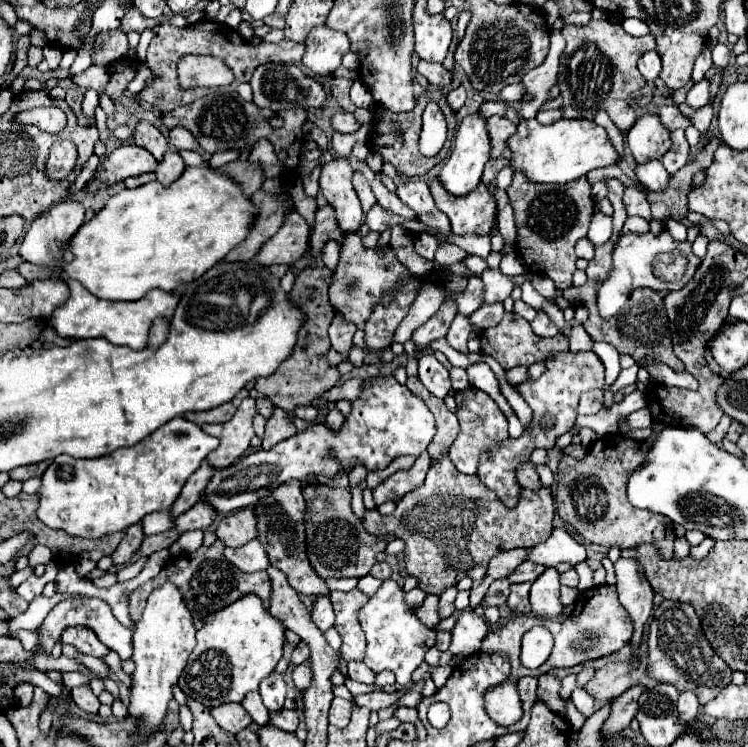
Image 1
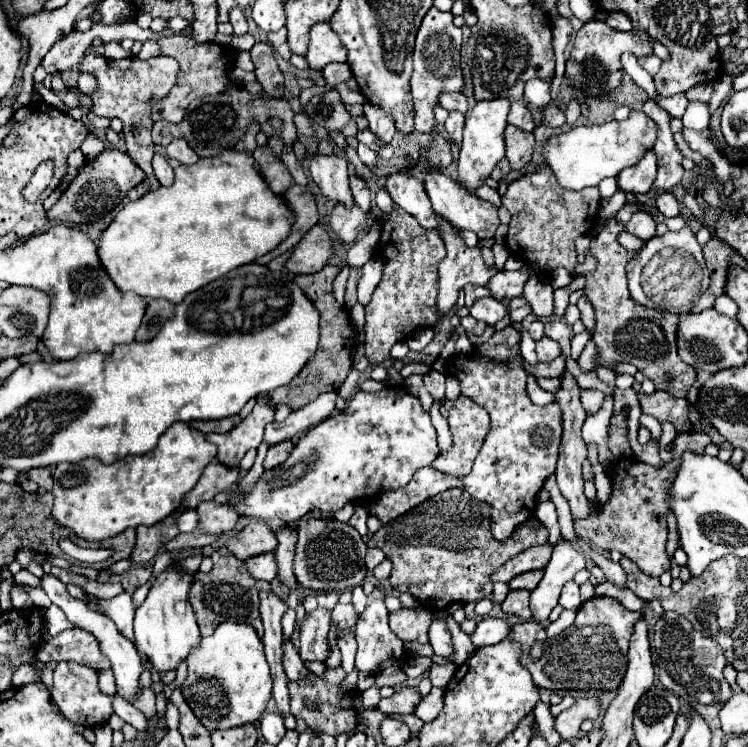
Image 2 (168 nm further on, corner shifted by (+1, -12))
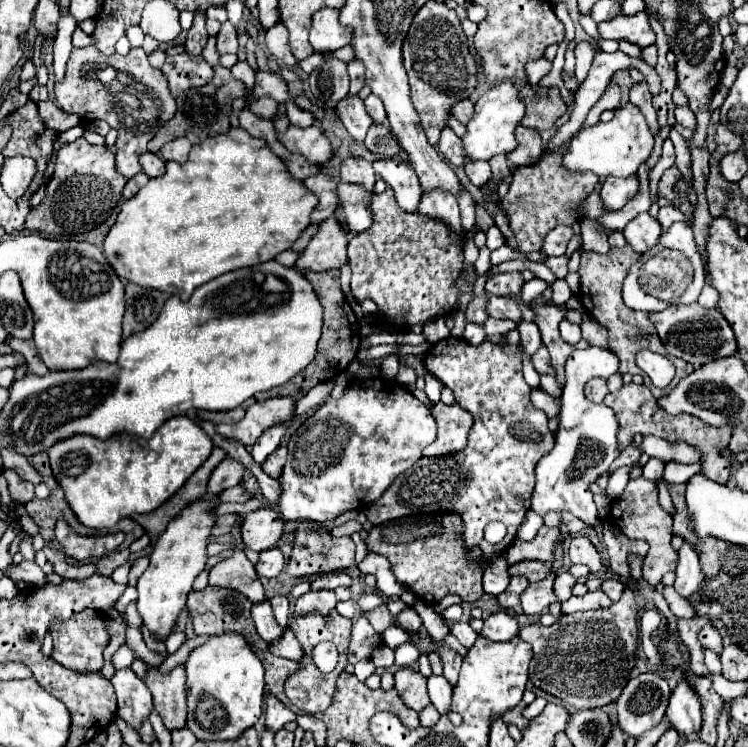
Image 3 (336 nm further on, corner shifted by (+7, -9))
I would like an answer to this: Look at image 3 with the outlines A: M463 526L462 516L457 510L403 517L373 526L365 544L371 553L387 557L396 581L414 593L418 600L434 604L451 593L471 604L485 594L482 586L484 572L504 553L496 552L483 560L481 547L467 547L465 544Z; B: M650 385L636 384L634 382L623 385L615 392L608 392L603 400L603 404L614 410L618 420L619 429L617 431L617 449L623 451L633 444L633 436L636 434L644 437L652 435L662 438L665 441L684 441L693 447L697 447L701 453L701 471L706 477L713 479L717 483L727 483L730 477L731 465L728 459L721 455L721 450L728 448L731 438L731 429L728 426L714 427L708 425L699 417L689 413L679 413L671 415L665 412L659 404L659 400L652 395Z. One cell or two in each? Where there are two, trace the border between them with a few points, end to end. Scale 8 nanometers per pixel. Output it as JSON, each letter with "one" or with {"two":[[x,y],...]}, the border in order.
{"A":"one","B":"one"}

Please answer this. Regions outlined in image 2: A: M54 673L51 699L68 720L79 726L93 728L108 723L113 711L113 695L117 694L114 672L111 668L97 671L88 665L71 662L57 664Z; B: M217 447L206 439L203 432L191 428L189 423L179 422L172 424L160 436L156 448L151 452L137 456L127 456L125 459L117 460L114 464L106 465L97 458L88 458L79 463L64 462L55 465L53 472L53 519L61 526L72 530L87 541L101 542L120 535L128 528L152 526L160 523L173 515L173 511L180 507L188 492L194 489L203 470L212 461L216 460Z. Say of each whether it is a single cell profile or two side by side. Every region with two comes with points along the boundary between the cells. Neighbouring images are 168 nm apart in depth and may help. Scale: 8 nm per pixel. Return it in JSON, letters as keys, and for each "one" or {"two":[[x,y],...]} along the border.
{"A":{"two":[[99,671],[99,689],[103,693],[112,695]]},"B":"one"}

